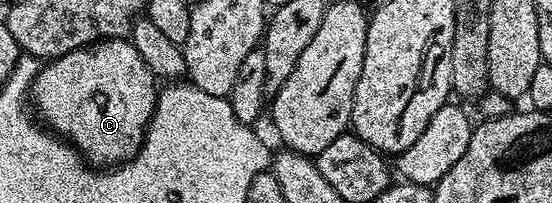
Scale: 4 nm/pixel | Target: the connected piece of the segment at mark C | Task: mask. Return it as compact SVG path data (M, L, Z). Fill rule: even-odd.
M105 38L103 42L92 42L74 52L66 52L60 58L45 61L32 82L30 102L39 121L71 142L93 167L111 168L129 162L140 151L144 134L152 122L157 93L158 79L150 72L146 60L138 56L138 48L134 48L130 40Z

